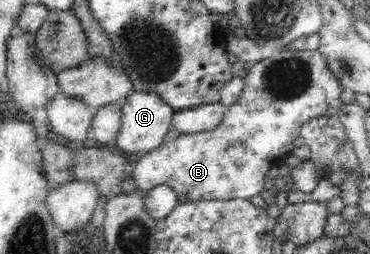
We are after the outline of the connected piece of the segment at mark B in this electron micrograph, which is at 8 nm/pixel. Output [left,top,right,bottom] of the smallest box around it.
[129,48,344,203]

